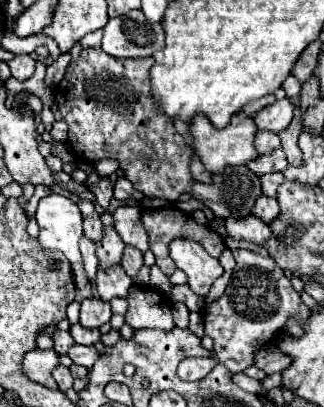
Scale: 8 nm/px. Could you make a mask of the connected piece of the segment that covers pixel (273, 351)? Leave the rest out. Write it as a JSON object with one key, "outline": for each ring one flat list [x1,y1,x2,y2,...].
{"outline":[[275,346,265,348,265,350,259,350,257,352,257,358,255,358,255,366,261,368,265,374,283,372,289,366,289,362,291,362,291,358,289,356,283,356,279,352,279,348,275,348]]}

